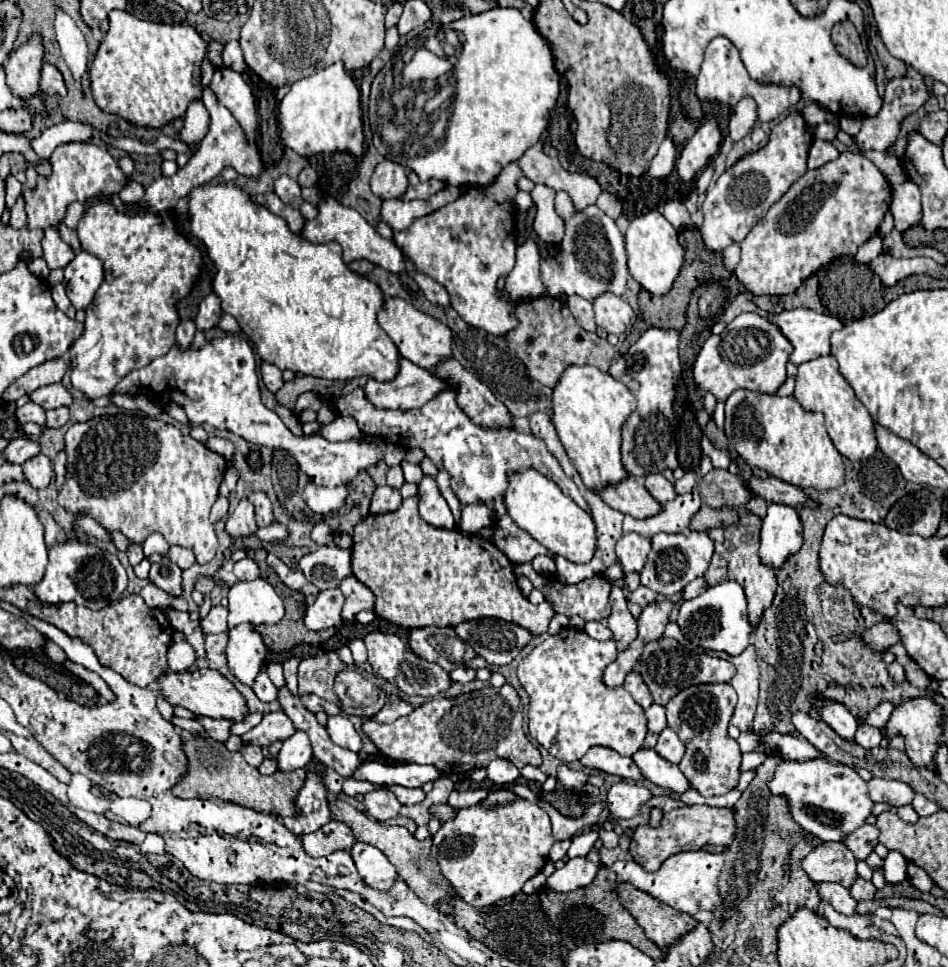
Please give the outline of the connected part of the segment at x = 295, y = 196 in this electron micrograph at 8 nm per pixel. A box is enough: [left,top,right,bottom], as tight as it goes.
[275,176,303,208]

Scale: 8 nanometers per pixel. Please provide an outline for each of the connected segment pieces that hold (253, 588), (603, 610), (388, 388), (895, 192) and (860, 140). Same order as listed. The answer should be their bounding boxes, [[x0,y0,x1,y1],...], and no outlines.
[[229,576,285,626],[515,562,611,620],[365,358,447,408],[891,180,921,230],[857,76,931,150]]

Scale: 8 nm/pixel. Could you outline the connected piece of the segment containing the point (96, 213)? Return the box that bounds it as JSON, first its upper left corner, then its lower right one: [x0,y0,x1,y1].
[69,202,201,400]

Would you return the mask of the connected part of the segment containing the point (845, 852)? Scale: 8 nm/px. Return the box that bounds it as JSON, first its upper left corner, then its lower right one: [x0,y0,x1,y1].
[801,842,855,888]

